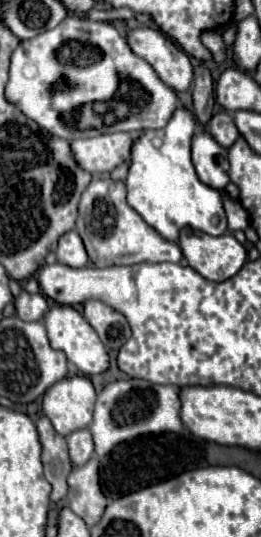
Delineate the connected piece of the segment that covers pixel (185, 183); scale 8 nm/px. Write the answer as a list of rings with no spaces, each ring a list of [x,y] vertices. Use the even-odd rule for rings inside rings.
[[[179,108],[165,128],[145,130],[133,144],[131,168],[125,180],[127,202],[167,242],[177,242],[181,230],[185,228],[193,228],[205,234],[229,232],[221,192],[203,184],[195,174],[195,166],[191,162],[191,138],[195,130],[197,124],[193,116],[185,108]],[[211,216],[219,216],[223,224],[213,226],[209,222]]]

